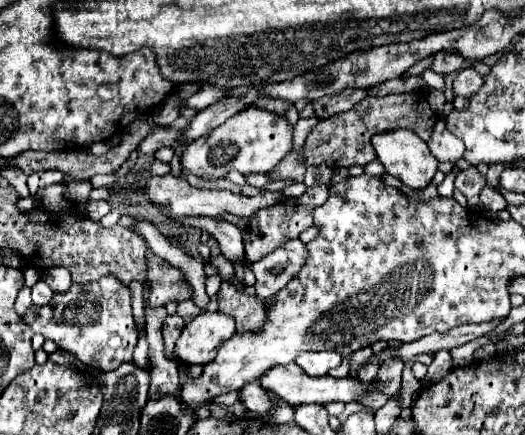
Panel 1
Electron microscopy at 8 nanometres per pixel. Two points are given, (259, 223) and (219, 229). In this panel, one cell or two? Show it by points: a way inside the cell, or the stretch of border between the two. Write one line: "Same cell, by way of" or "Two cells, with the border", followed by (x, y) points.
Two cells, with the border (218, 217), (230, 224), (234, 224), (234, 226), (240, 229), (243, 236), (245, 255), (251, 263)

